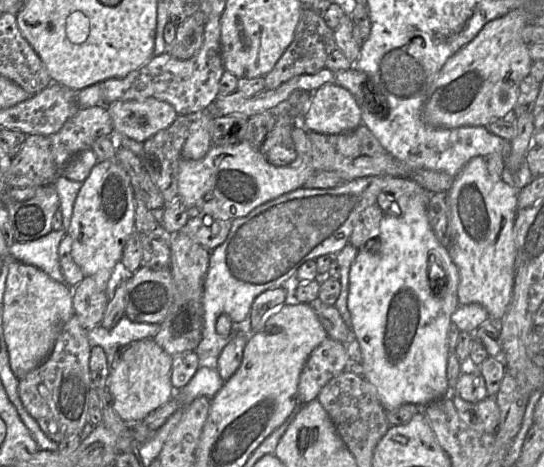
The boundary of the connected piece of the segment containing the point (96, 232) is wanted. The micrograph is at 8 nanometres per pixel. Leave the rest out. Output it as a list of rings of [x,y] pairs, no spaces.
[[[117,160],[98,162],[79,190],[74,202],[70,227],[66,233],[73,239],[71,254],[74,262],[85,276],[95,280],[99,290],[111,292],[125,243],[133,232],[135,232],[135,205],[130,178]]]

